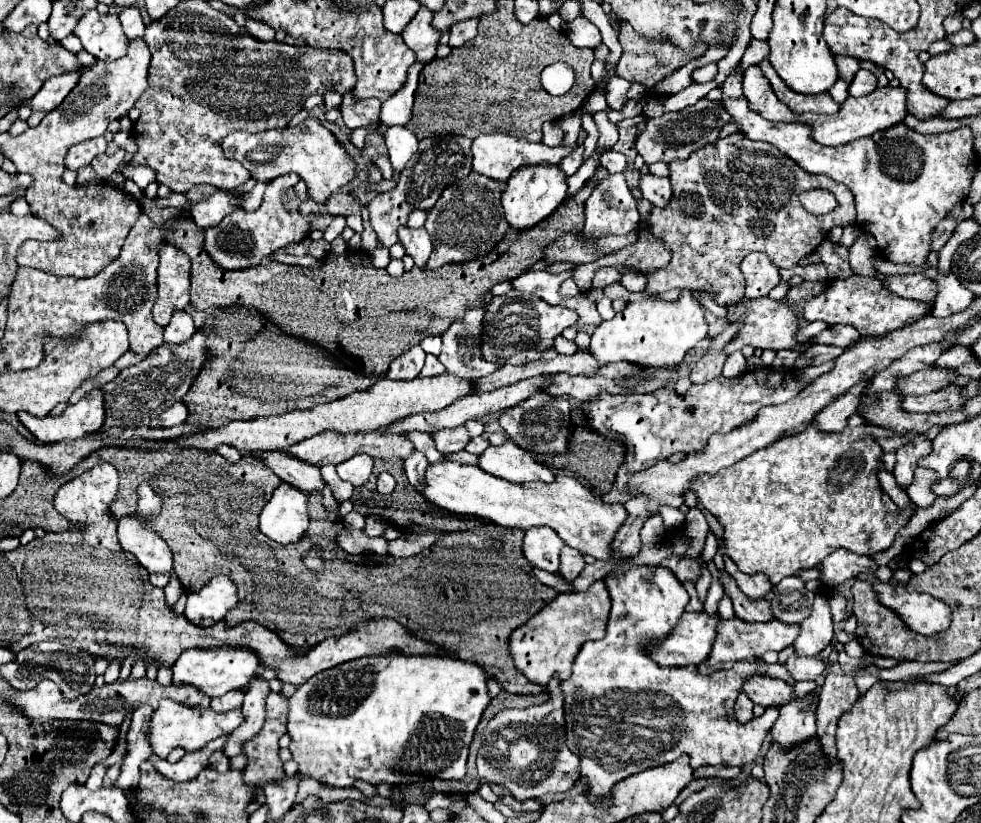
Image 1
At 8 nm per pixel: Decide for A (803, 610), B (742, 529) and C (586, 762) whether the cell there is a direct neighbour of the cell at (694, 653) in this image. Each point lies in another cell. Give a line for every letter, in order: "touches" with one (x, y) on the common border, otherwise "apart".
A: apart
B: apart
C: touches (661, 639)

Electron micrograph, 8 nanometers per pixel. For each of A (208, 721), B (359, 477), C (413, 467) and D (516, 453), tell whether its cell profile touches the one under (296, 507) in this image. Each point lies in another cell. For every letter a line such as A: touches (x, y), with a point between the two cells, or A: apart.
A: apart
B: apart
C: apart
D: apart

